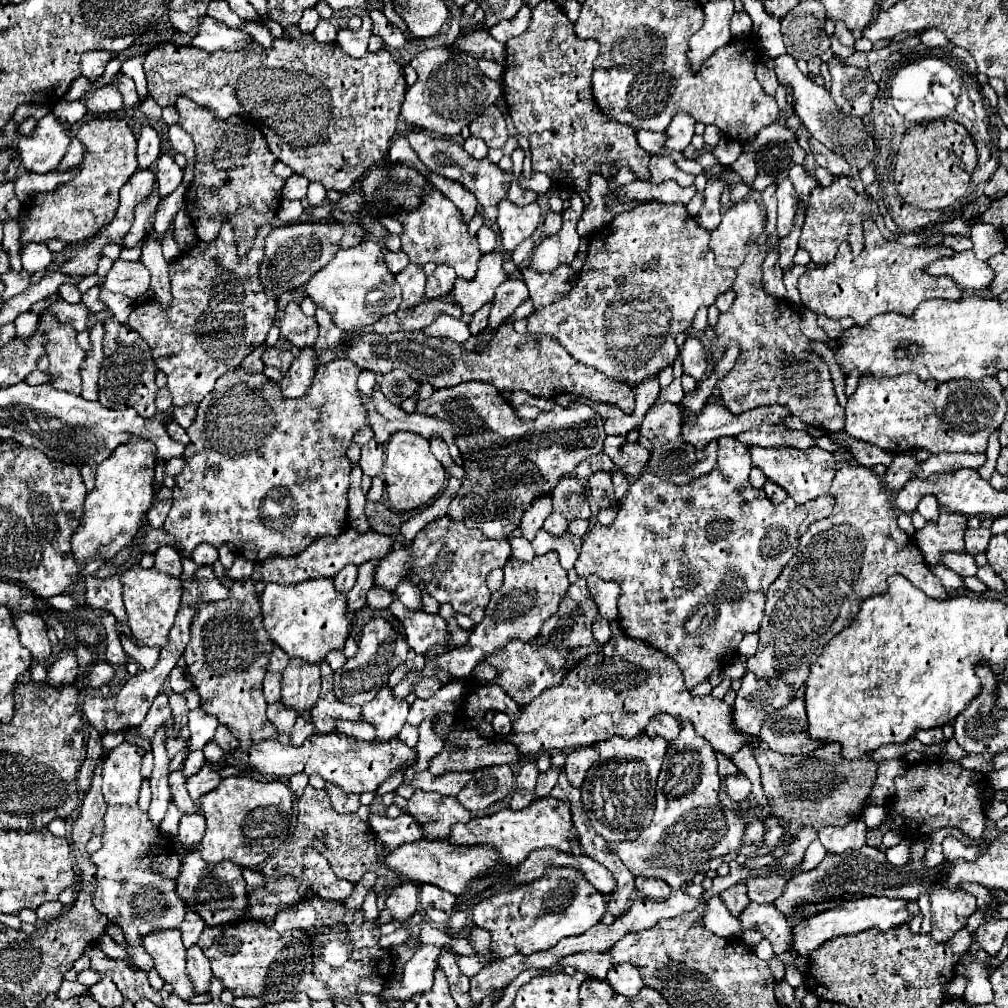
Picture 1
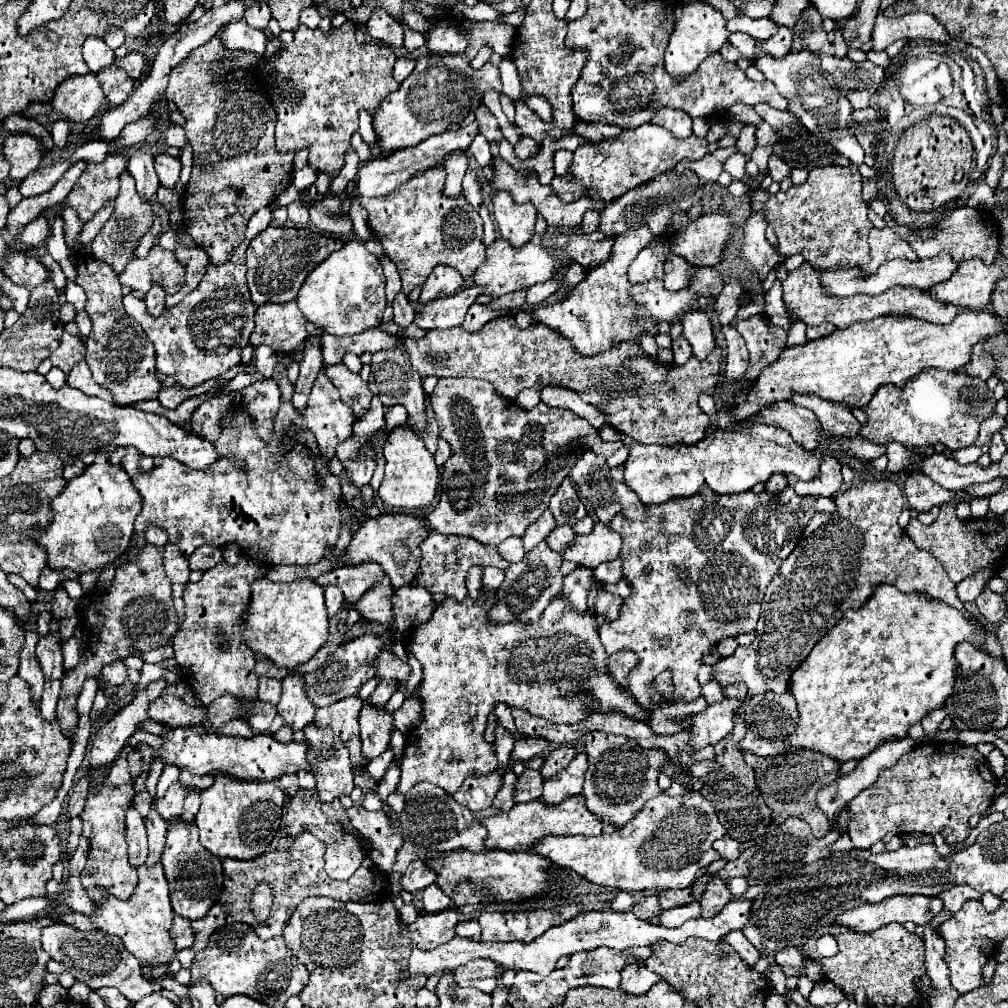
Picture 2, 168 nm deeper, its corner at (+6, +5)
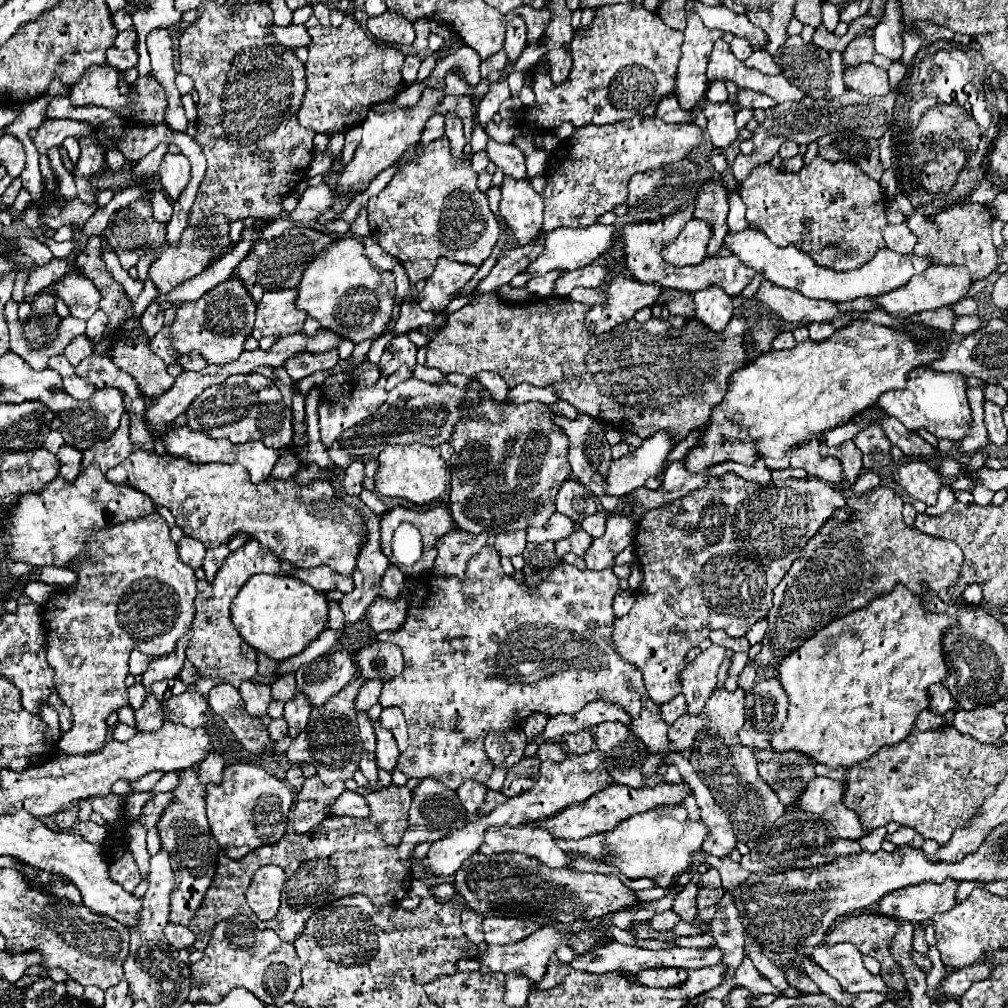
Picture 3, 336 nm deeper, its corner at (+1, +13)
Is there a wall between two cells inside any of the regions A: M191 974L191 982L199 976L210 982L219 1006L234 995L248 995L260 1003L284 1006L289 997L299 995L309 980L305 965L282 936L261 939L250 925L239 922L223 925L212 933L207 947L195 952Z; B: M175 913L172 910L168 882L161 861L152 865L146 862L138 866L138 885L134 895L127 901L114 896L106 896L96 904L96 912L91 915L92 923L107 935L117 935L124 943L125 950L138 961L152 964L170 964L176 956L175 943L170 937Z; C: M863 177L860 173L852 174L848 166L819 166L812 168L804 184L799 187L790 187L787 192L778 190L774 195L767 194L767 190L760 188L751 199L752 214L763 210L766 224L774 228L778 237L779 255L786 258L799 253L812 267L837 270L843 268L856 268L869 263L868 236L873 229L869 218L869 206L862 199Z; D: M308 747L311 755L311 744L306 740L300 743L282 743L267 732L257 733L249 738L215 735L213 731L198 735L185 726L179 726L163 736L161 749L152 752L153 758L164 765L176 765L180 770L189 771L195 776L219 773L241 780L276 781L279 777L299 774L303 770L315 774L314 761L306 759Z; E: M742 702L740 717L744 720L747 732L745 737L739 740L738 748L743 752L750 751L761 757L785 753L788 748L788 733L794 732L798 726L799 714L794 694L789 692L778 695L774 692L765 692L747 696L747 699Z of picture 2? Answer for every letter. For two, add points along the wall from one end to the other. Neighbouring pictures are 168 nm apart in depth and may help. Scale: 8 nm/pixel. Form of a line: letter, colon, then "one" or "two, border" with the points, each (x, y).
A: one
B: one
C: one
D: one
E: one

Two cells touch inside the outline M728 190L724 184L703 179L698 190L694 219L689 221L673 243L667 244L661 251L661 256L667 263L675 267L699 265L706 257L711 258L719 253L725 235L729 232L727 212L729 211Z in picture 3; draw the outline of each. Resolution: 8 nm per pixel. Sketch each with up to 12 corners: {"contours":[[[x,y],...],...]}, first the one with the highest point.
{"contours":[[[703,179],[694,218],[712,229],[706,257],[719,253],[729,232],[728,190]],[[689,221],[661,256],[675,267],[706,259],[712,229]]]}

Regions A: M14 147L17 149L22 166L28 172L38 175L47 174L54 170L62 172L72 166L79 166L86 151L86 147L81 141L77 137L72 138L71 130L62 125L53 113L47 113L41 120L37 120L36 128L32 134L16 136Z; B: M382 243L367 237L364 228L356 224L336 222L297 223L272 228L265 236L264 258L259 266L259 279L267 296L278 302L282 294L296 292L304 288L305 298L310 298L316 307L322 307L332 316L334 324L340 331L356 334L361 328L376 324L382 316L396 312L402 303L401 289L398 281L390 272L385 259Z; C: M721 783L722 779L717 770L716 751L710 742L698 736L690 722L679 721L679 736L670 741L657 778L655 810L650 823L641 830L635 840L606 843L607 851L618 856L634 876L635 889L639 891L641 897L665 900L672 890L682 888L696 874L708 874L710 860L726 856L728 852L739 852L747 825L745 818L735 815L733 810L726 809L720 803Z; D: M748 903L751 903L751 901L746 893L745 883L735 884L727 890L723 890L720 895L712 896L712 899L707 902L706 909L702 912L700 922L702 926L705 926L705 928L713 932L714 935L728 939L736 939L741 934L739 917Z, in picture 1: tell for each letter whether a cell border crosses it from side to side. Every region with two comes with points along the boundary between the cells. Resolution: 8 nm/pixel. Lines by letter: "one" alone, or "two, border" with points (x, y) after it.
A: two, border (73, 138), (69, 142), (56, 169)
B: two, border (367, 237), (356, 245), (341, 248), (305, 284), (306, 286)
C: two, border (635, 879), (639, 876), (660, 877), (673, 889)
D: two, border (719, 895), (729, 913), (738, 918)

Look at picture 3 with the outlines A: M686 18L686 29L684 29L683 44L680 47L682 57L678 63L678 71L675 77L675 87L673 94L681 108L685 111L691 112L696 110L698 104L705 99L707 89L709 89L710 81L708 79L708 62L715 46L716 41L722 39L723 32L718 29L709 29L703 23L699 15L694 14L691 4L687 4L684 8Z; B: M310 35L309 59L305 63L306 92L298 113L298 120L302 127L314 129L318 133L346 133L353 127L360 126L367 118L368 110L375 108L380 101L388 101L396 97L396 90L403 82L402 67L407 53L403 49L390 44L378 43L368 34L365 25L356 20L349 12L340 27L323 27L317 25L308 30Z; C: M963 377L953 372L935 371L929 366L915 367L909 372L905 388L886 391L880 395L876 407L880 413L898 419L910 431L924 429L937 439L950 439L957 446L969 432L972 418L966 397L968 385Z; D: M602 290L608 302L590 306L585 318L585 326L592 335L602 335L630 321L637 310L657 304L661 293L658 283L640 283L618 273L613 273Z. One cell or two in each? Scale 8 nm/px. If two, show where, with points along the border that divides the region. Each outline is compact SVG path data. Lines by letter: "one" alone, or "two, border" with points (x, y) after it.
A: one
B: one
C: one
D: one

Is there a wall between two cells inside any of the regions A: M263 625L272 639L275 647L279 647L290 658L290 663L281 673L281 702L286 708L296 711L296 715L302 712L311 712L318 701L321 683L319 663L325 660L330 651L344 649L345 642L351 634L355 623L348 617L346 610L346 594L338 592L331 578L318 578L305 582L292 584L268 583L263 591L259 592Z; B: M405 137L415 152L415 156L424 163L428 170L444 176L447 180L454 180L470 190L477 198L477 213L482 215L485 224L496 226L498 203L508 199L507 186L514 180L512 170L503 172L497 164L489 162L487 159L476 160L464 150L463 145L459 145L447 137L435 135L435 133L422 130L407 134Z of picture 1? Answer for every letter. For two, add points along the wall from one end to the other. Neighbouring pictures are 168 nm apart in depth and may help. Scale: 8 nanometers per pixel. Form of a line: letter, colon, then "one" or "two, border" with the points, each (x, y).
A: two, border (291, 659), (300, 658), (305, 662), (318, 664)
B: one

